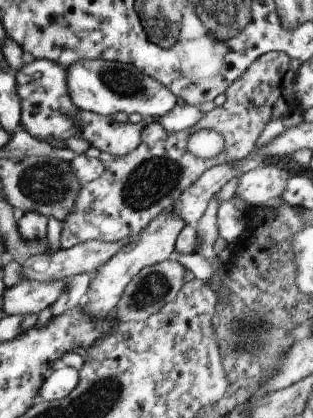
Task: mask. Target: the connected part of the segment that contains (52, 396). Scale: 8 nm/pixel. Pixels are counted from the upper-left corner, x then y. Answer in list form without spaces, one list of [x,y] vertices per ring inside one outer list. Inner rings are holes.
[[[58,365],[40,386],[38,395],[45,402],[64,399],[79,382],[78,371],[73,367]]]

